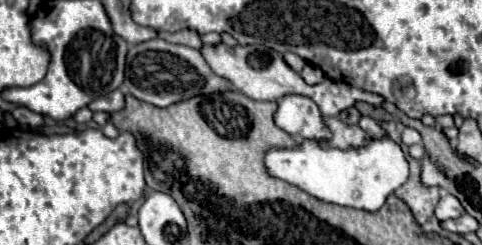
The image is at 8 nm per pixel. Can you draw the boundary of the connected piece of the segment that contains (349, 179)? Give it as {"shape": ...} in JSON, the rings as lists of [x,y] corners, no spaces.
{"shape":[[[303,140],[293,150],[269,150],[265,156],[265,164],[269,174],[305,190],[307,194],[359,210],[375,212],[379,210],[387,196],[393,194],[401,184],[405,184],[409,176],[409,164],[401,152],[401,148],[393,140],[371,140],[365,148],[349,148],[349,150],[325,150],[317,144],[317,140]]]}

